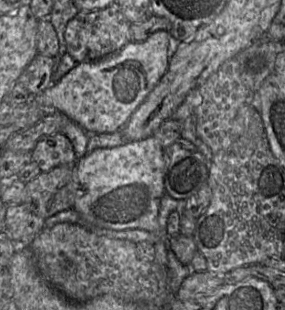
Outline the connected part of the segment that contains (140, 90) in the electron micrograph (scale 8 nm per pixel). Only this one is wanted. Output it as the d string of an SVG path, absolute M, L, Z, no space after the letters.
M159 30L143 42L129 42L117 53L104 59L76 63L57 83L51 84L33 97L37 104L54 107L56 111L65 114L88 134L119 131L166 72L170 59L168 55L170 35L168 31Z

